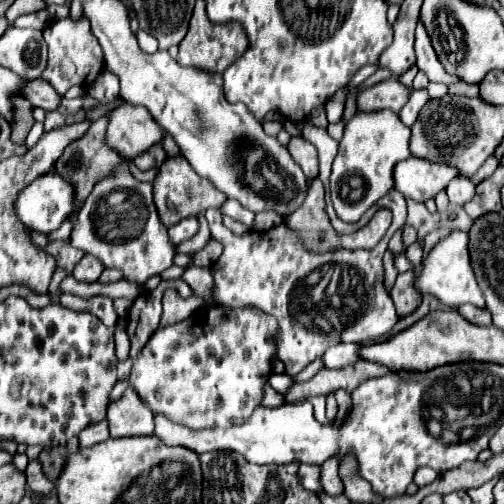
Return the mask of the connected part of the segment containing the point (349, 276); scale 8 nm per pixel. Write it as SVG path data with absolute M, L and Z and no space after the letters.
M310 123L304 125L302 137L316 145L320 157L320 179L325 187L326 213L337 232L355 231L359 224L364 225L380 207L390 209L394 213L392 227L384 235L384 239L372 251L348 251L348 249L332 249L328 253L312 253L306 251L302 239L288 229L286 225L276 225L272 231L252 231L246 235L234 235L222 225L222 213L218 209L208 209L206 219L210 223L212 239L224 245L222 257L212 265L212 275L216 281L214 299L220 305L228 307L256 307L278 321L280 337L276 341L278 359L286 365L288 375L300 373L308 363L320 359L324 351L342 341L342 333L348 333L348 341L368 341L378 339L388 333L396 321L394 303L384 289L384 267L382 255L388 249L388 239L406 223L406 199L402 193L392 189L375 203L356 223L346 223L334 213L330 201L330 174L332 163L338 153L338 141L334 141L326 129L314 127Z

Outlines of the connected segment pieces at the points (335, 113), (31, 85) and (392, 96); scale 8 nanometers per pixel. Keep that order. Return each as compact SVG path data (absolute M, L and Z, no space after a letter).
M340 89L334 97L328 99L328 103L326 103L326 113L328 113L328 121L330 121L330 123L338 123L338 121L340 121L342 111L344 111L346 95L348 95L348 91L342 91L342 89Z
M26 81L24 85L24 97L34 105L34 107L40 107L44 109L46 113L50 111L56 111L60 107L60 95L44 81Z
M386 79L358 93L356 111L370 113L380 109L390 109L398 113L406 105L406 101L408 101L406 87L398 79Z

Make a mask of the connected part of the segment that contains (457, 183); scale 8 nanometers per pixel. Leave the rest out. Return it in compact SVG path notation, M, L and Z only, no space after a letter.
M454 177L446 187L448 199L452 205L464 205L474 197L474 185L466 177Z

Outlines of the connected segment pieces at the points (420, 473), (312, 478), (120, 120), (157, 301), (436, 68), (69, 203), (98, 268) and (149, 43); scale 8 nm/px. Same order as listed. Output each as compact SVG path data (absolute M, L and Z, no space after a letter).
M424 467L424 469L418 469L418 471L414 473L414 483L416 483L418 487L424 487L424 485L432 483L436 477L438 477L438 473L436 473L434 469Z
M300 465L298 471L300 483L310 491L322 491L320 487L320 467L318 465Z
M120 103L110 111L106 141L124 159L132 159L136 157L136 153L144 153L144 149L162 143L164 135L166 131L156 125L152 115L144 107Z
M176 279L176 281L162 281L154 291L144 291L134 301L134 307L126 317L126 331L132 341L130 357L136 357L140 349L146 345L146 341L150 339L150 335L156 331L162 315L162 297L164 291L170 287L176 289L182 299L192 297L192 289L182 279Z
M418 19L418 25L416 25L416 65L420 71L424 71L428 75L430 81L436 81L436 83L444 83L444 85L452 85L452 83L458 83L460 79L454 77L454 75L448 75L444 71L444 67L440 65L432 45L430 45L430 37L424 29L424 23Z
M46 173L44 177L38 177L36 181L32 181L18 197L16 201L16 213L20 217L20 221L30 227L32 231L38 233L52 233L56 231L72 213L76 211L76 195L74 195L74 187L62 179L58 173Z
M86 255L86 257L76 265L76 275L74 275L74 279L84 283L92 283L98 281L98 277L100 277L102 271L104 271L102 261L96 259L96 257L92 257L92 255Z
M138 29L136 37L138 37L140 47L142 47L146 53L156 53L156 51L158 51L158 41L156 41L152 35L148 35L148 33L144 33L142 29Z

